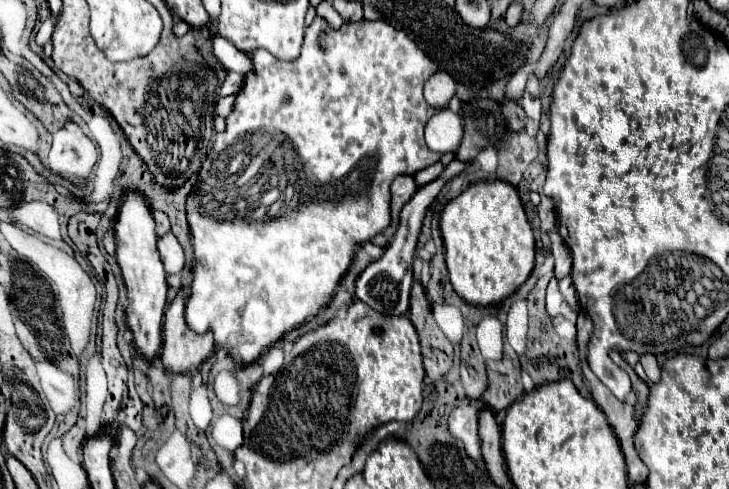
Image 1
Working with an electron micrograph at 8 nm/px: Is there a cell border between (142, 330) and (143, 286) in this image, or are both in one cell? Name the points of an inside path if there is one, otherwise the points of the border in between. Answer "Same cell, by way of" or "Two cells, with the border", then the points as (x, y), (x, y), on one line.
Same cell, by way of (145, 308)

